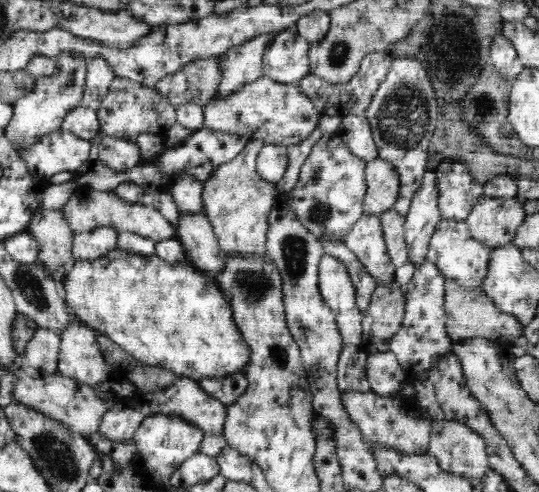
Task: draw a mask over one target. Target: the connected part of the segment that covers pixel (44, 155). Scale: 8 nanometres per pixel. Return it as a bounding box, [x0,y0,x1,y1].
[23,129,96,178]

